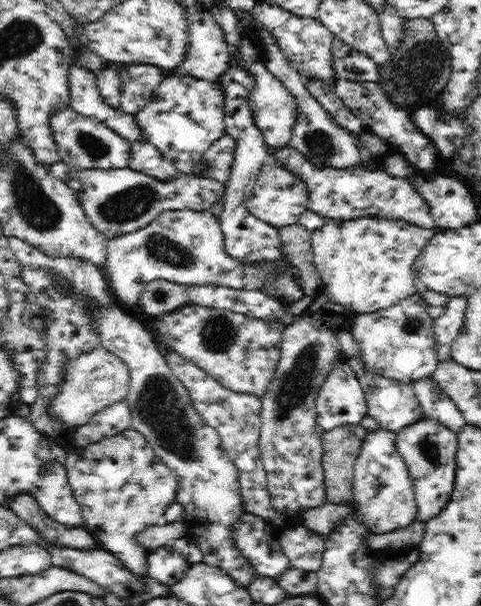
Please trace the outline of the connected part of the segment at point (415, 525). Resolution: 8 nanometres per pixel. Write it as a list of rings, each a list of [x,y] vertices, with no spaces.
[[[415,520],[403,529],[389,531],[383,535],[369,535],[365,540],[366,548],[371,551],[400,549],[406,546],[417,547],[425,537],[425,522]]]

